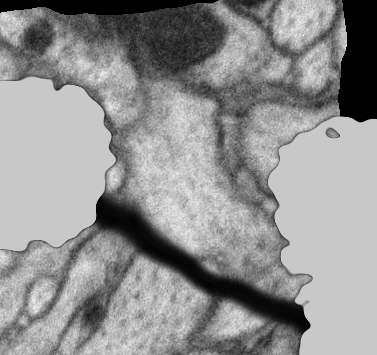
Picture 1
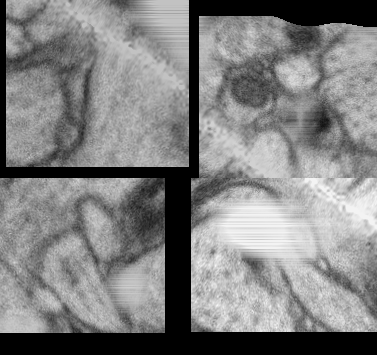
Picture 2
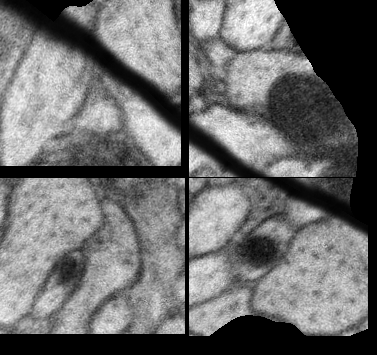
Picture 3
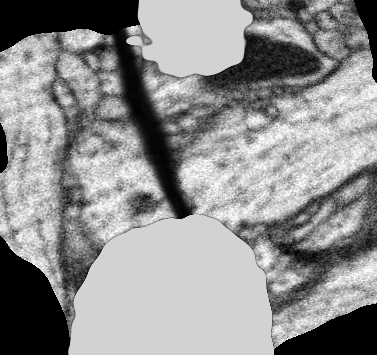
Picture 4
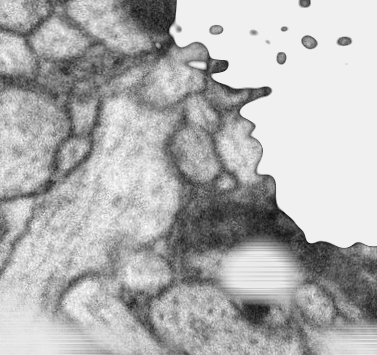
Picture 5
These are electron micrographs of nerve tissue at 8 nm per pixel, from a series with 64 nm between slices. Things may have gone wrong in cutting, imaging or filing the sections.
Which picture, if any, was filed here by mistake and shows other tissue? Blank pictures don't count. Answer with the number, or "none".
4

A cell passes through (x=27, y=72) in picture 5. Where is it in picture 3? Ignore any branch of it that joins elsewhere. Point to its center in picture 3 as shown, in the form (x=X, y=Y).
(x=204, y=22)

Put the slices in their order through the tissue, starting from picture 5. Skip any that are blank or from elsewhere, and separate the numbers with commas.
5, 2, 1, 3

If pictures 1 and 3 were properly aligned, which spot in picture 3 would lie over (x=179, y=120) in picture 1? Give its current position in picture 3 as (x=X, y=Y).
(x=227, y=136)

